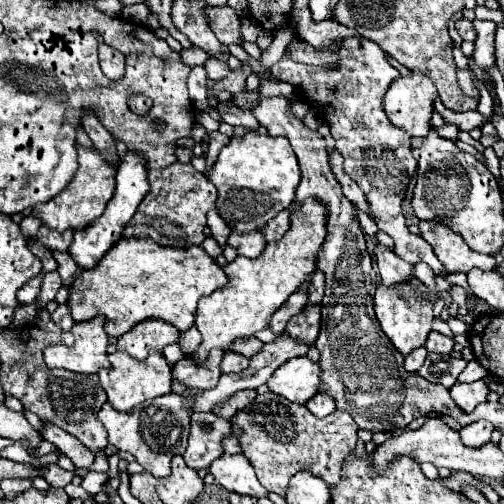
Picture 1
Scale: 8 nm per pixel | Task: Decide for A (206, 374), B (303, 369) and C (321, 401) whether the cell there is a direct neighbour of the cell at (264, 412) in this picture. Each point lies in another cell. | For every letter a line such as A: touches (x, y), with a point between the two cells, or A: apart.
A: apart
B: touches (286, 398)
C: touches (315, 415)

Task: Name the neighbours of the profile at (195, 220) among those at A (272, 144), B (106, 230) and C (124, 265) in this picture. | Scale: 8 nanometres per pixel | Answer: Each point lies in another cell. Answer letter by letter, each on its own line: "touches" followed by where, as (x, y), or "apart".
A: touches (214, 187)
B: touches (138, 204)
C: touches (159, 243)

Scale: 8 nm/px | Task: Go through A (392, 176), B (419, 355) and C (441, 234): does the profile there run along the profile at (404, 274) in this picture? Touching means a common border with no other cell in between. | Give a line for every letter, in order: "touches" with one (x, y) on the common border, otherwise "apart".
A: touches (402, 258)
B: apart
C: apart

